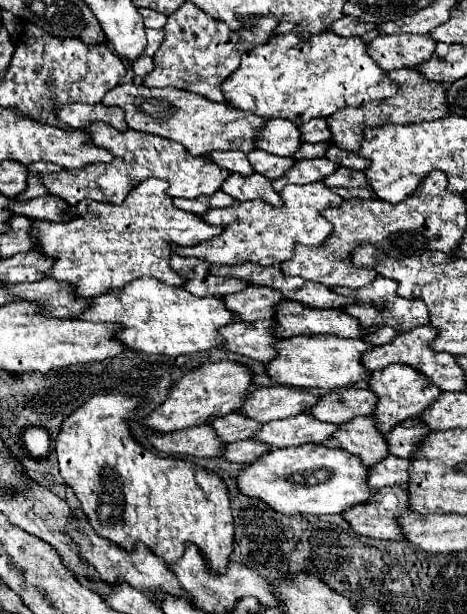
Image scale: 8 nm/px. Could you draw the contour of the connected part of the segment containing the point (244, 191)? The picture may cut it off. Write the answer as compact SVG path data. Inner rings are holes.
M231 174L231 178L227 178L221 186L223 192L227 192L229 196L233 196L235 200L255 200L257 196L263 198L265 202L279 206L283 200L279 196L279 192L273 190L271 180L265 178L263 174L251 174L251 176L241 176L241 174Z

